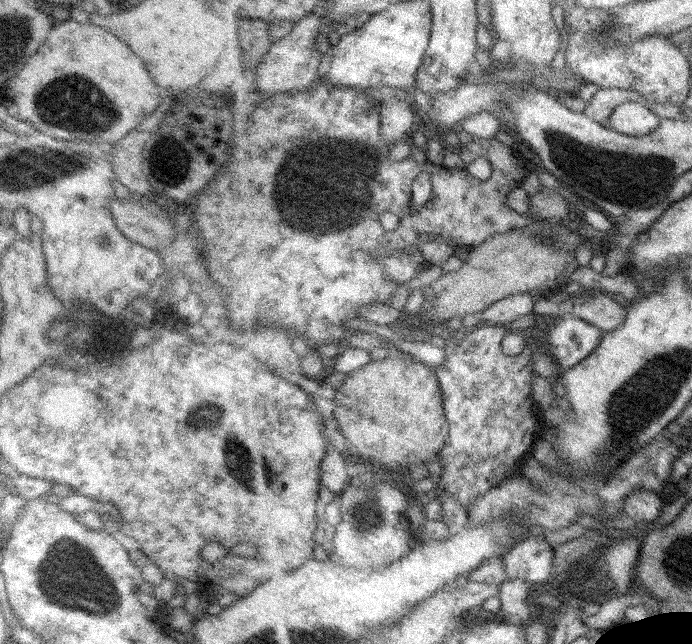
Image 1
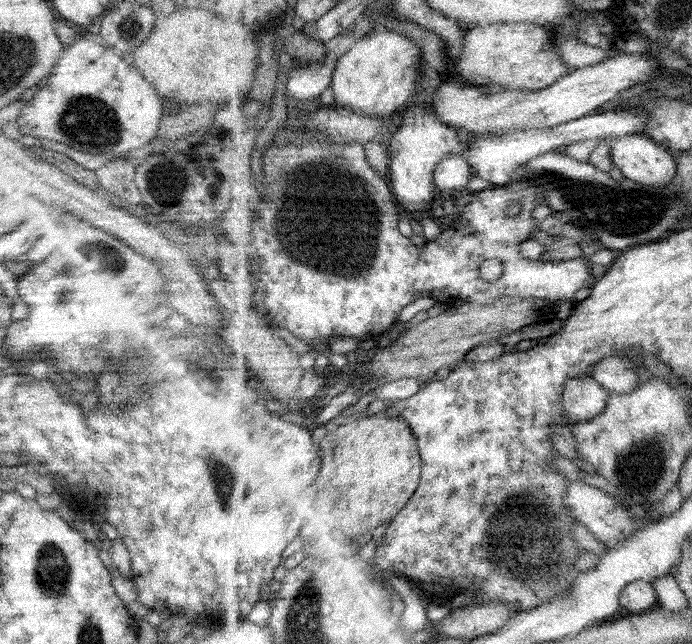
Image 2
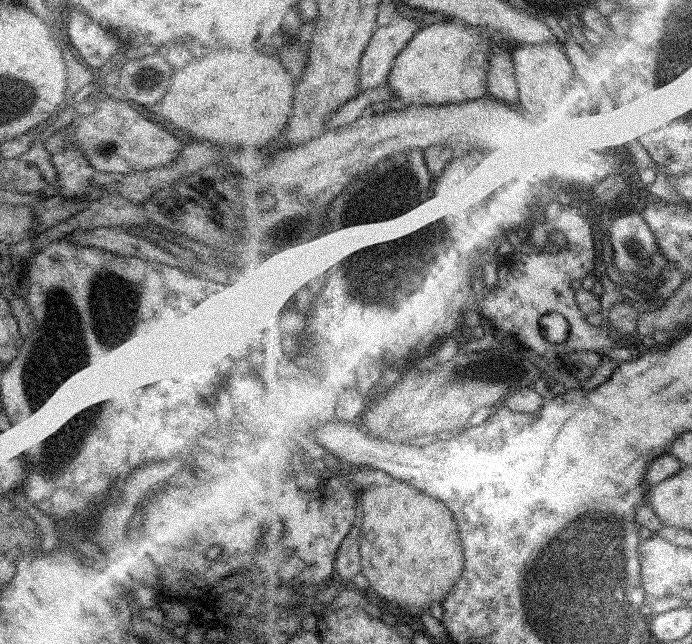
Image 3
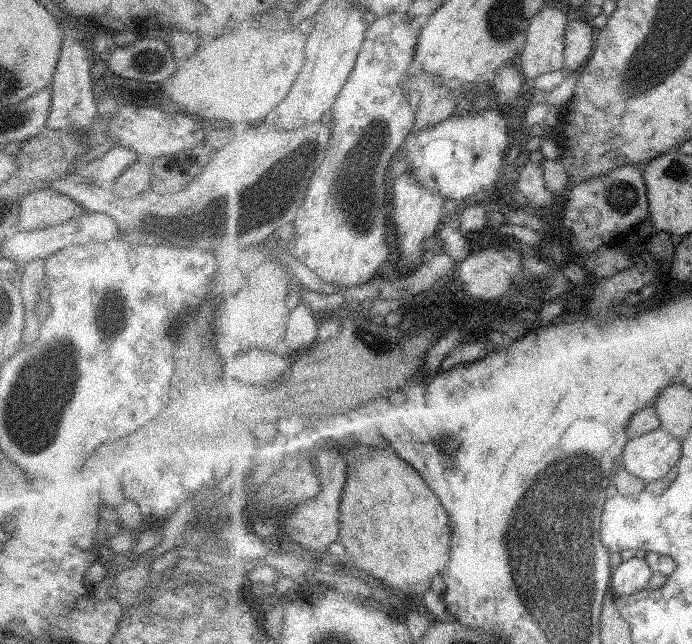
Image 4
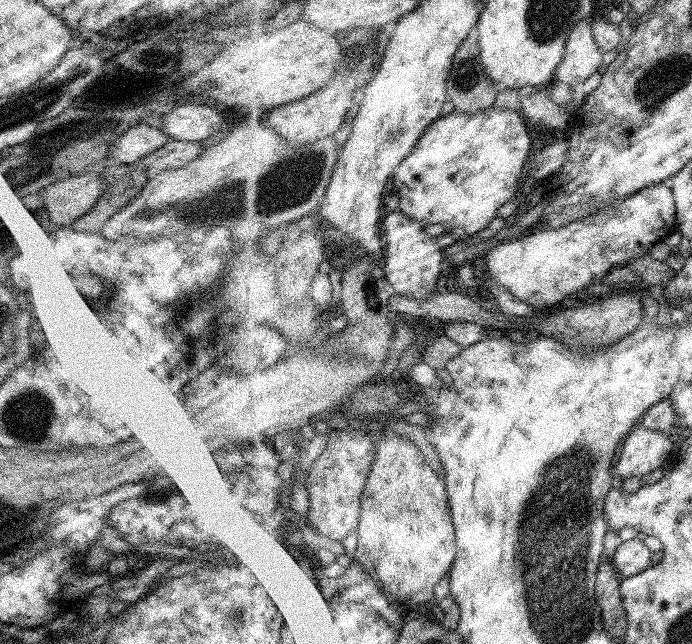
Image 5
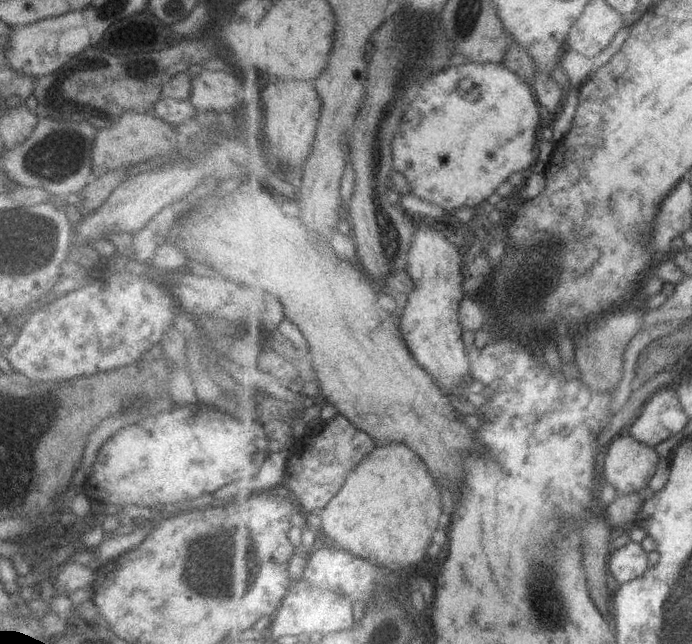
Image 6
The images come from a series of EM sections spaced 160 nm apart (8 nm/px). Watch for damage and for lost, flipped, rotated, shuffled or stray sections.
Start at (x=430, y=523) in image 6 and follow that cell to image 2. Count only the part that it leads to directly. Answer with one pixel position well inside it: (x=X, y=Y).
(x=370, y=472)

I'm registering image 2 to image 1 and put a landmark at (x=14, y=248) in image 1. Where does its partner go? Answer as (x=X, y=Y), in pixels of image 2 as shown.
(x=13, y=258)

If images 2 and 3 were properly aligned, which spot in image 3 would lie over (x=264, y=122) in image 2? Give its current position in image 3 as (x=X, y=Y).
(x=286, y=155)

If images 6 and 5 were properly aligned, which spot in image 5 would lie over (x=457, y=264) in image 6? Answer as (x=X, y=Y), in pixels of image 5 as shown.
(x=428, y=282)

